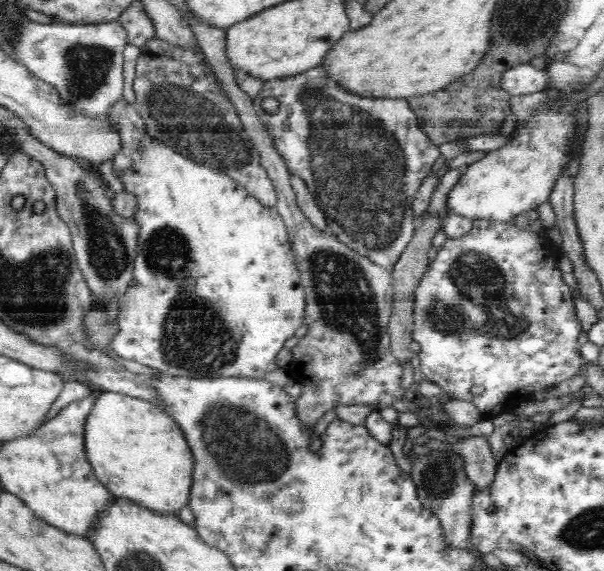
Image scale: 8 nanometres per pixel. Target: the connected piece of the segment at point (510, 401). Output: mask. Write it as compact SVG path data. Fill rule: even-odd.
M526 210L524 213L518 214L508 221L476 218L473 220L472 229L468 233L465 233L462 237L458 237L458 239L447 238L441 249L437 251L436 259L426 269L426 273L422 275L422 279L420 279L420 283L418 283L416 291L414 291L412 335L413 340L417 341L421 346L420 352L417 354L422 379L426 377L426 379L436 383L452 398L472 402L481 411L483 417L493 418L501 413L512 412L517 405L525 401L532 394L532 391L540 391L540 389L558 385L558 383L563 383L569 380L570 377L574 377L579 373L580 367L585 362L582 354L576 355L576 353L580 353L578 351L581 348L580 344L578 344L578 335L580 335L582 327L580 327L580 320L576 317L576 310L574 308L575 292L564 282L562 272L559 267L556 267L558 263L556 261L546 261L548 253L552 253L550 248L554 246L553 243L551 245L540 245L540 235L536 235L536 233L542 233L542 243L548 243L544 239L544 225L540 221L538 211ZM476 385L484 387L484 391L480 395L473 395L470 392L472 391L472 387L476 387Z

